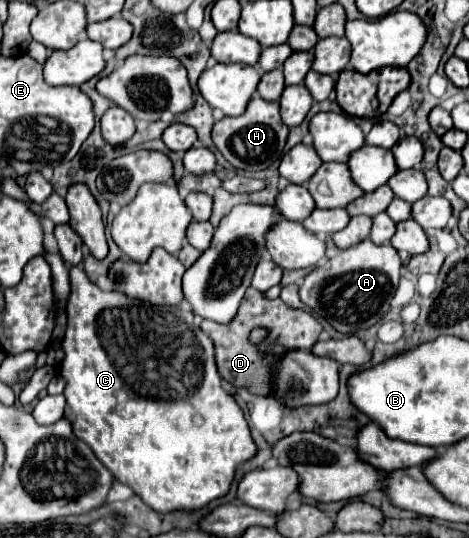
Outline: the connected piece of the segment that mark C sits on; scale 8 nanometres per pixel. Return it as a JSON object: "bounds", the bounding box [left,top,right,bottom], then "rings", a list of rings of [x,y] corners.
{"bounds":[60,267,258,513],"rings":[[[72,267],[70,269],[70,285],[72,285],[72,293],[68,299],[68,327],[66,327],[66,335],[62,341],[62,349],[64,349],[64,359],[60,363],[60,373],[66,377],[66,413],[64,417],[68,417],[74,425],[74,433],[78,433],[78,439],[82,439],[84,443],[88,443],[92,447],[92,451],[96,453],[96,457],[106,465],[106,469],[122,483],[130,485],[134,489],[136,495],[142,497],[144,503],[148,503],[152,509],[156,509],[158,513],[172,513],[172,511],[196,511],[206,507],[210,501],[224,497],[230,491],[230,485],[234,481],[234,473],[236,467],[246,463],[248,459],[252,459],[258,451],[256,443],[252,441],[244,411],[240,409],[240,405],[236,403],[236,399],[222,387],[222,379],[218,377],[218,367],[216,367],[216,359],[214,359],[214,343],[212,339],[194,325],[194,315],[190,311],[184,311],[180,307],[158,307],[146,301],[138,301],[132,299],[124,293],[118,291],[108,291],[104,293],[98,285],[94,285],[86,273],[82,269]]]}

